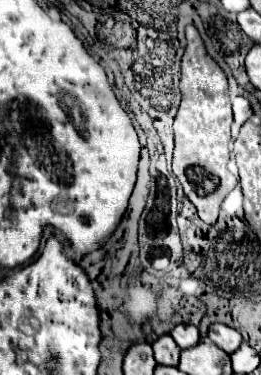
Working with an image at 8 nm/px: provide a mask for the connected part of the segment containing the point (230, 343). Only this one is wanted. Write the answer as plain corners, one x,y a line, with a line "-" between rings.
212,323
210,329
208,329
208,337
220,349
224,349
228,355
234,353
240,347
240,343
242,343
242,335
236,329
232,329
232,327
224,325
224,323

